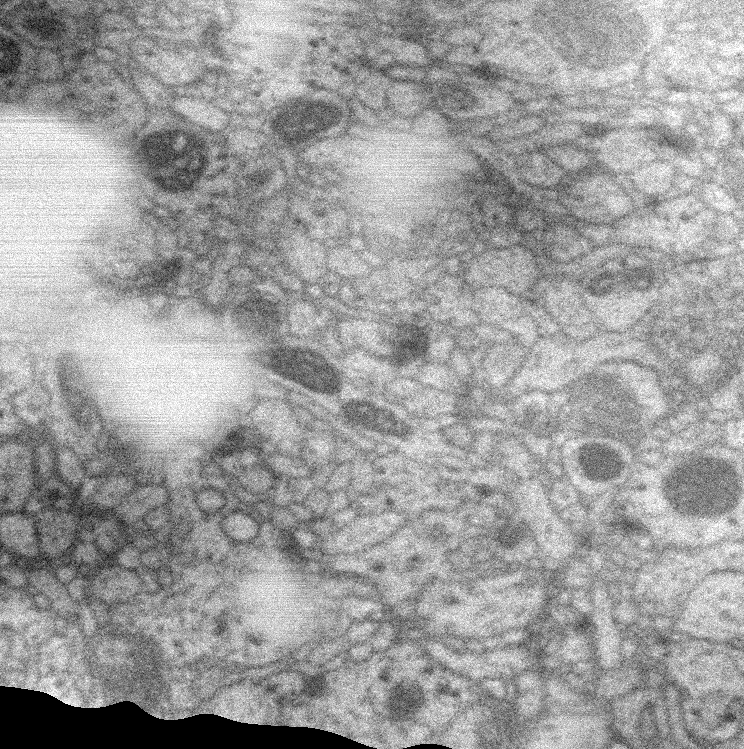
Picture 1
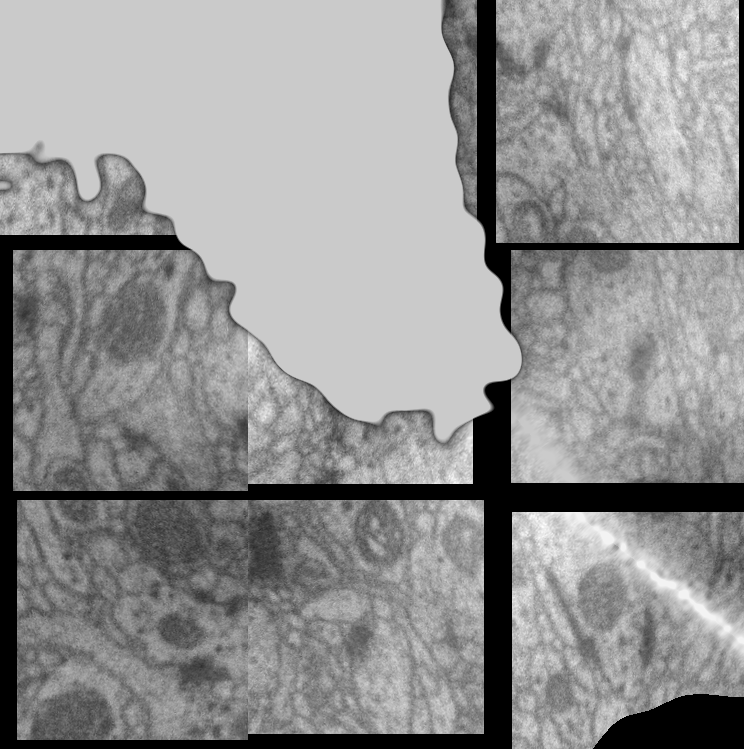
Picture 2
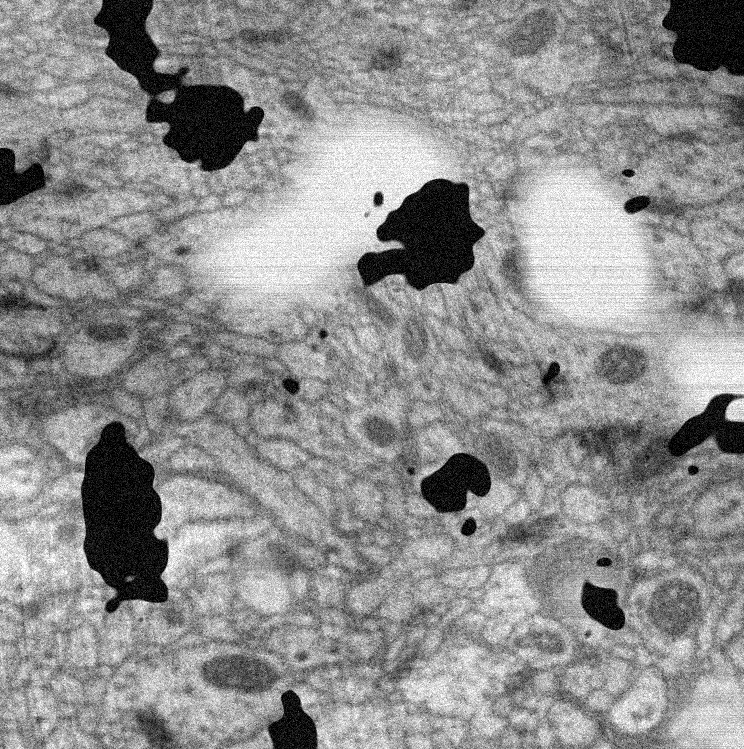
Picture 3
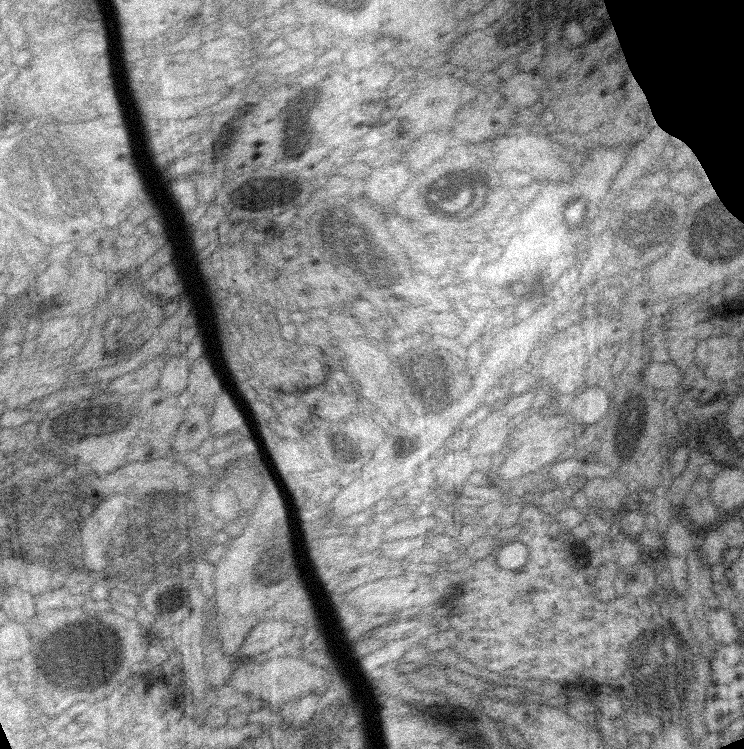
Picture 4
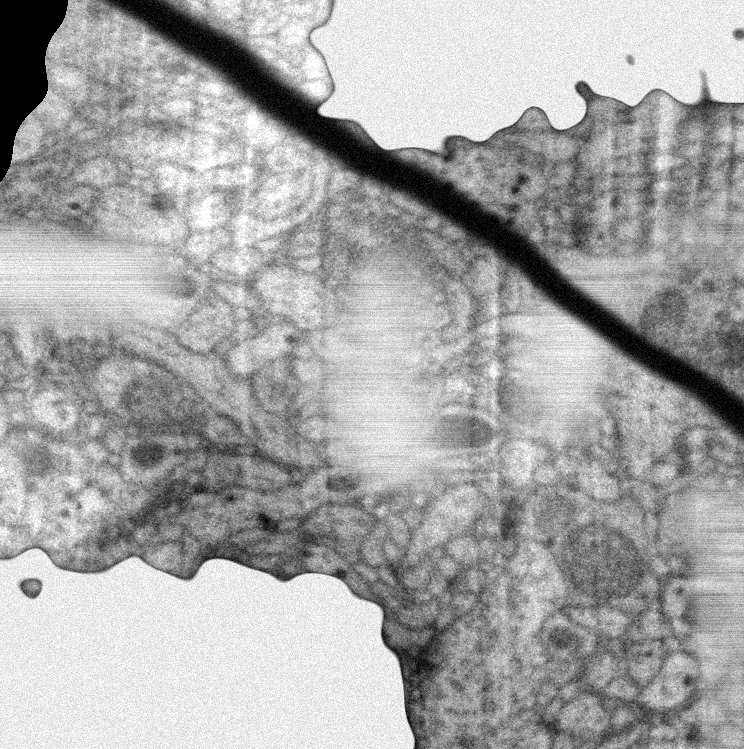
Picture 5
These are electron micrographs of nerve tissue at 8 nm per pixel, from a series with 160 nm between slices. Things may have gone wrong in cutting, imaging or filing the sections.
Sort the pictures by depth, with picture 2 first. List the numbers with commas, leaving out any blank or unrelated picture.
2, 3, 5, 1, 4

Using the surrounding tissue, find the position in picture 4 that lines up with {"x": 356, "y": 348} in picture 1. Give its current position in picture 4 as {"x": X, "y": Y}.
{"x": 357, "y": 428}

